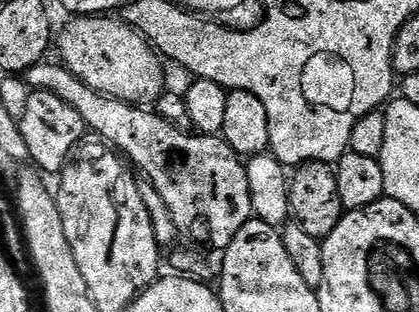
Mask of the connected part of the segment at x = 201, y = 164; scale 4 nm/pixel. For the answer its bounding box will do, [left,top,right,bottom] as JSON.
[24,60,254,252]

